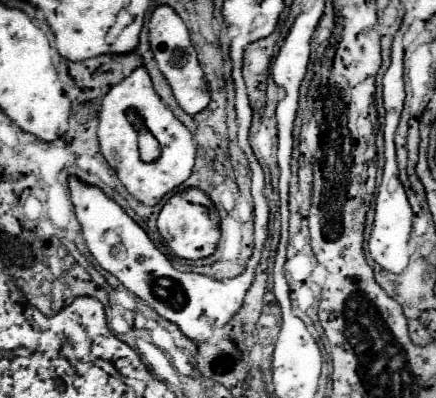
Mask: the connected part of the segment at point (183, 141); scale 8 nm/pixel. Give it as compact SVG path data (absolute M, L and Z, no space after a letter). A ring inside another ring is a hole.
M136 69L134 77L132 75L126 77L124 81L114 85L106 93L106 97L102 101L102 109L100 109L98 139L100 139L100 151L102 151L104 159L108 161L108 165L116 171L118 179L128 189L128 193L144 205L156 205L168 191L172 191L174 187L184 183L190 177L192 167L194 167L196 147L194 147L192 133L160 101L156 91L152 89L152 81L150 81L150 75L146 73L146 69ZM130 109L134 109L142 117L146 129L158 139L160 157L156 161L144 163L140 159L140 153L136 147L136 129L128 121L128 115L126 115Z

